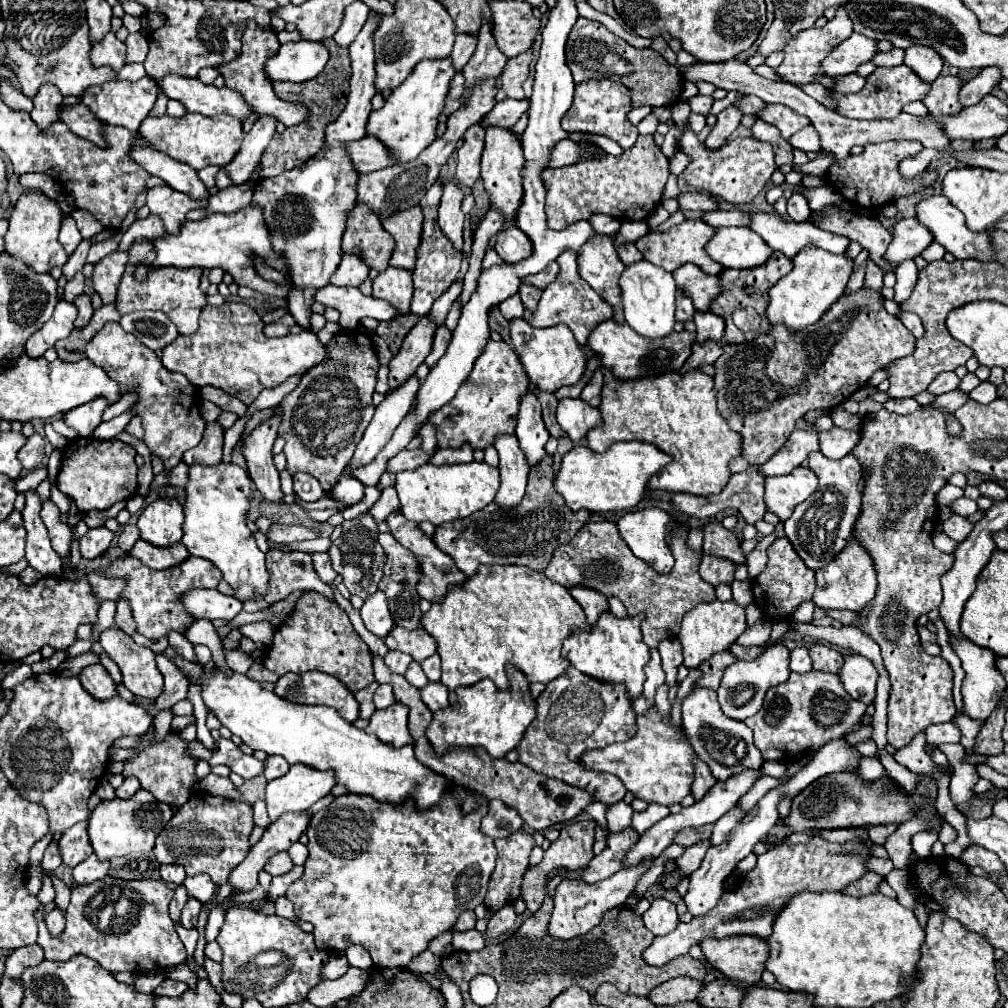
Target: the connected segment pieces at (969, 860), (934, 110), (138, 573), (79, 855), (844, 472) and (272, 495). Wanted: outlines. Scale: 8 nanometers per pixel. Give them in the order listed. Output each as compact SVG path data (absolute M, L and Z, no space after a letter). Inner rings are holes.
M968 846L962 856L964 864L970 864L970 866L980 866L984 868L988 874L1004 874L1006 868L1004 864L1000 864L1000 860L996 860L996 856L984 848L976 848L976 846Z
M938 76L932 82L932 88L922 102L926 104L928 112L934 116L956 114L962 110L958 104L960 86L962 86L962 80L958 76Z
M124 556L122 560L106 568L106 576L124 576L128 580L128 588L122 592L122 596L130 600L134 620L138 624L138 632L144 634L146 638L166 636L168 630L182 632L194 618L188 612L184 612L184 608L180 608L178 596L194 588L216 588L218 582L222 580L220 570L212 562L194 556L188 556L176 568L166 568L166 570L152 570L140 564L140 560Z
M88 822L84 824L74 824L68 832L64 832L58 840L58 848L62 854L62 864L64 866L76 866L82 860L86 860L94 850L90 846L88 840L88 832L86 832Z
M810 452L808 456L810 470L818 476L818 490L812 494L804 504L800 504L794 514L784 522L786 538L792 542L798 556L804 560L804 564L812 570L822 568L824 564L832 562L834 556L850 542L854 522L860 514L860 464L852 454L830 460L822 452ZM828 498L838 502L826 502Z
M274 414L260 426L256 426L246 440L242 452L248 462L248 474L256 486L256 490L262 494L262 498L270 504L286 504L284 492L280 490L280 478L278 470L272 464L272 444L276 440L278 432L278 416Z

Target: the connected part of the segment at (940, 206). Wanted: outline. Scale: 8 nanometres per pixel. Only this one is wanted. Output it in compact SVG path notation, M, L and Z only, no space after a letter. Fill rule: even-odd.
M934 194L934 196L928 196L922 202L918 202L916 204L916 220L930 230L934 242L944 246L956 258L976 258L982 262L996 260L994 252L992 252L990 234L988 232L968 232L968 228L964 224L964 214L956 206L952 206L942 194L940 196Z

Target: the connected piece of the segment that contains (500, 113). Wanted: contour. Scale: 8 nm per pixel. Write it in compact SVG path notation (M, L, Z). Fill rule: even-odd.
M506 98L502 102L498 102L478 124L482 128L488 128L488 126L498 126L498 128L512 128L518 118L528 110L530 106L530 100L524 98L524 100L512 100L512 98Z

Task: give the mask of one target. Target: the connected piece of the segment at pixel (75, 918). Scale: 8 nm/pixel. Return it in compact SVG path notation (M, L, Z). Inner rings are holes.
M110 876L88 884L88 886L74 886L72 888L72 902L66 910L66 928L62 932L62 936L52 938L48 934L48 930L43 917L43 904L35 913L38 925L38 944L44 948L44 956L52 962L64 962L68 958L72 958L74 954L84 954L90 956L92 960L100 962L108 972L160 972L172 966L178 966L186 960L186 952L184 946L174 930L174 922L168 916L168 904L174 898L174 890L160 880L140 880L136 882L136 890L142 896L142 908L138 912L136 918L136 928L128 928L122 932L114 932L112 928L108 930L100 930L96 924L96 914L98 910L106 904L106 892L110 892L118 882Z

